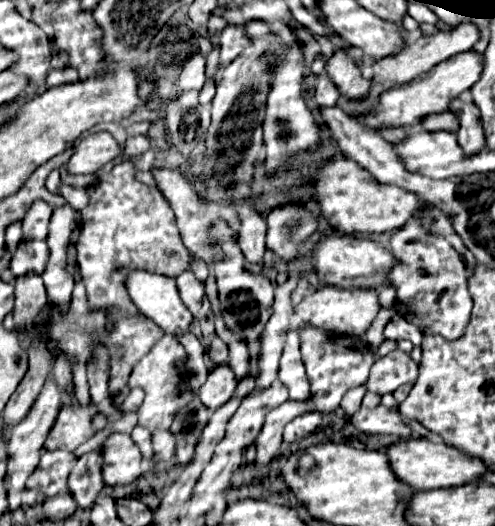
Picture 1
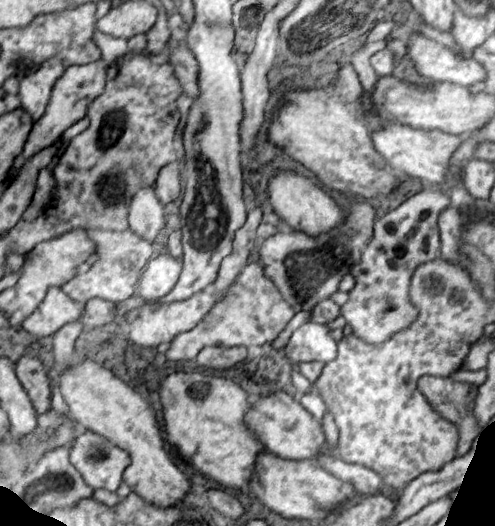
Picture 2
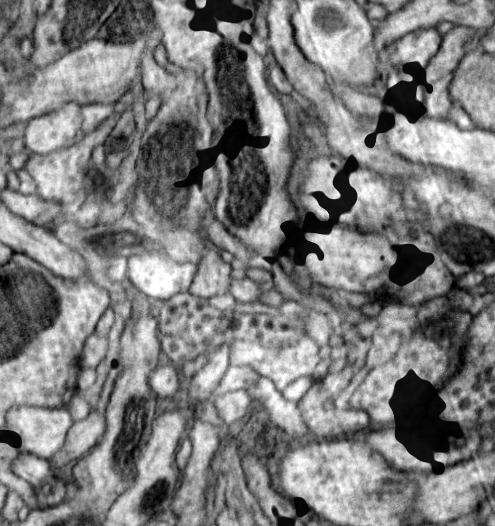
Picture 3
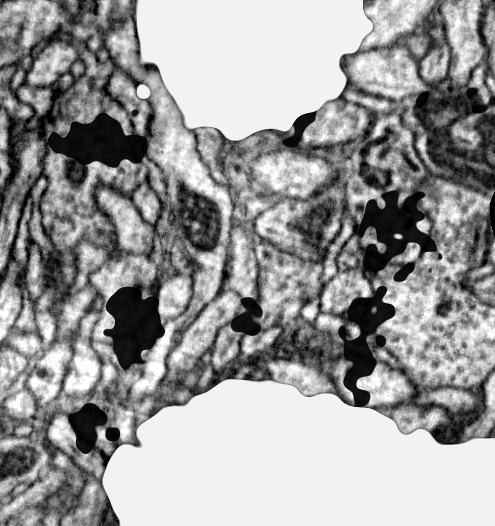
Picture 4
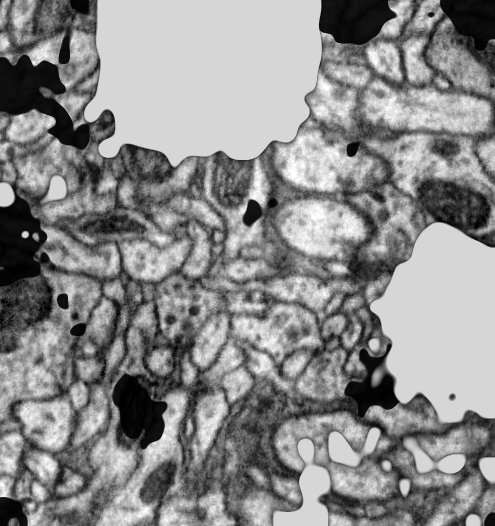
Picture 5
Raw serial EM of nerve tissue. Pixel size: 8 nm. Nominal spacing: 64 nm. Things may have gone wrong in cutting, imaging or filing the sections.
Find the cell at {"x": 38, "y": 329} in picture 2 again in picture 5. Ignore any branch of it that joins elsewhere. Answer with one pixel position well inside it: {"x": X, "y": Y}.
{"x": 49, "y": 425}

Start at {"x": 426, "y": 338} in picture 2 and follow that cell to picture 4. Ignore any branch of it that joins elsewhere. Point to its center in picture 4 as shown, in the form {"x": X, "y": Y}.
{"x": 421, "y": 312}

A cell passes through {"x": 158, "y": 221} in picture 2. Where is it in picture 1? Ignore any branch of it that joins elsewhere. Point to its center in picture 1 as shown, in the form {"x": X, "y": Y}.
{"x": 156, "y": 297}

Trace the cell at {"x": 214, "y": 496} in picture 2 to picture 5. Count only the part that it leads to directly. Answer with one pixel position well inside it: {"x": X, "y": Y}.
{"x": 293, "y": 489}

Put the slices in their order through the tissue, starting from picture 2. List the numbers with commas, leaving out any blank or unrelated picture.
2, 4, 1, 5, 3

